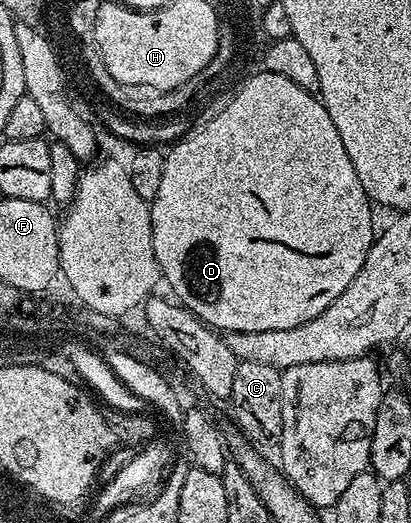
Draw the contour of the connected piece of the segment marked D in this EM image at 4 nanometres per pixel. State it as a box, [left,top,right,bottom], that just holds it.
[149,70,375,334]

